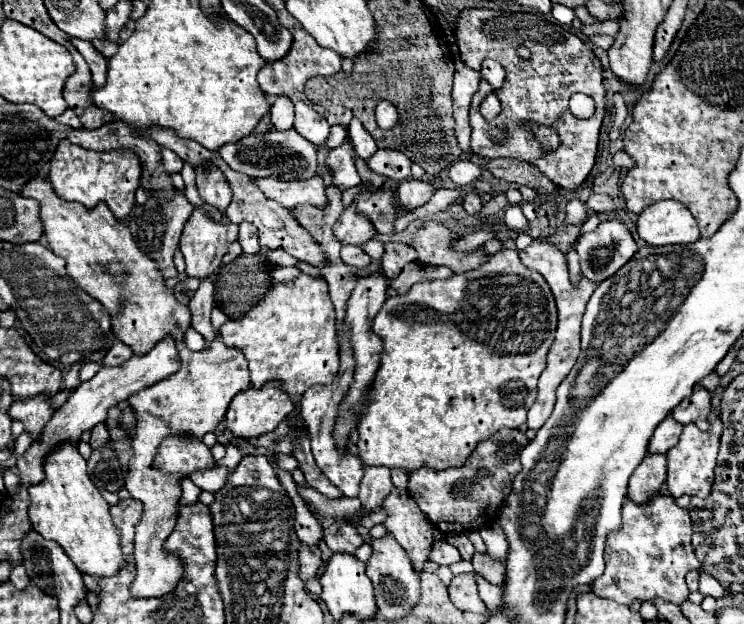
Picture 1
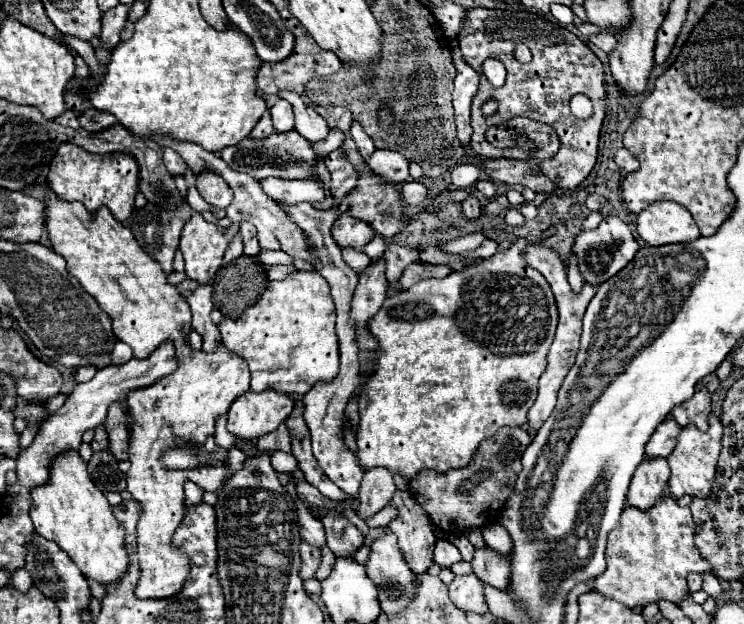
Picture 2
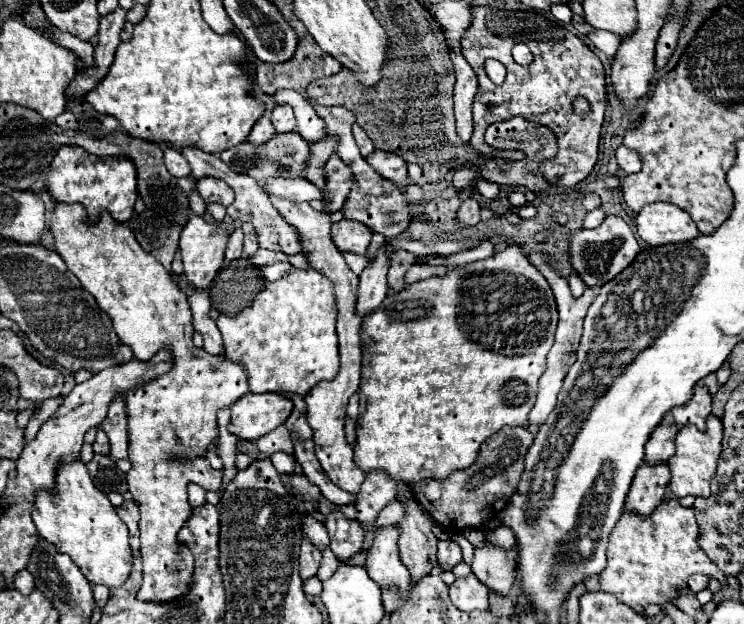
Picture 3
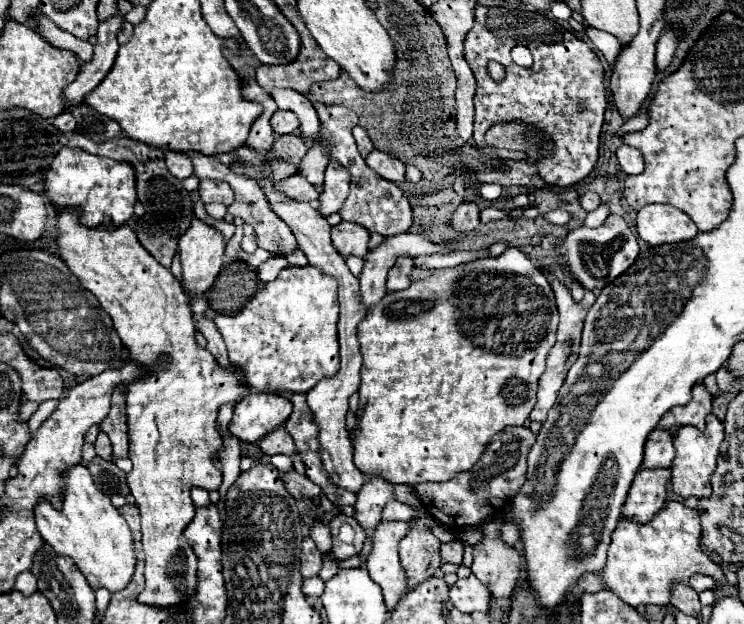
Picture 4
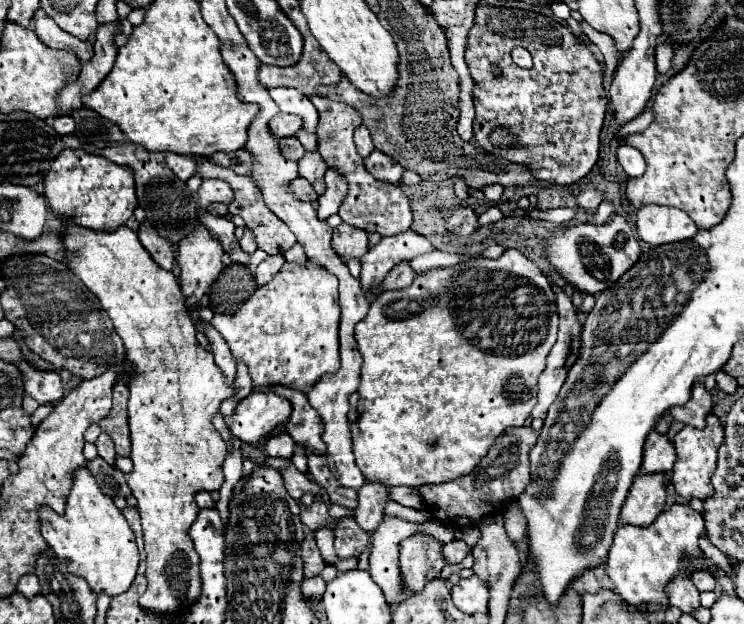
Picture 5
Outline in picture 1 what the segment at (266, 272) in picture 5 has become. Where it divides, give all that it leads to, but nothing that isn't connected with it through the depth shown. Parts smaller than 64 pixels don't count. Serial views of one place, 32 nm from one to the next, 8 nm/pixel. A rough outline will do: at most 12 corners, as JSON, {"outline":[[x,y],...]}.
{"outline":[[276,266],[272,278],[276,282],[290,282],[298,278],[298,268]]}

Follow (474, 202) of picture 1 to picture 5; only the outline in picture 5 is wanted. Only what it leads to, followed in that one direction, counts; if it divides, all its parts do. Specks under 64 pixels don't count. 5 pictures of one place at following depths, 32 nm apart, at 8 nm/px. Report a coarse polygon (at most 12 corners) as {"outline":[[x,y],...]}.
{"outline":[[460,206],[448,218],[450,232],[468,236],[478,216],[472,206]]}

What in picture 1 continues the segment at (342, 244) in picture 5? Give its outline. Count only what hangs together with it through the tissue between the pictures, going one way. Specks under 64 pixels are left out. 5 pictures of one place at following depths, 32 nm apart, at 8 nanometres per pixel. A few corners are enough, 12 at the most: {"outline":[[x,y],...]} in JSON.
{"outline":[[344,208],[334,224],[342,244],[362,246],[376,236],[376,228],[356,210]]}

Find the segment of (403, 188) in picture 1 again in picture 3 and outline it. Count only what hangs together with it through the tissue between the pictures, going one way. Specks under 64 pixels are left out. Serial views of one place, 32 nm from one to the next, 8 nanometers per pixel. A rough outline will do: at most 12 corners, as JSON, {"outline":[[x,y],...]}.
{"outline":[[418,184],[406,186],[404,196],[410,204],[418,204],[424,188]]}

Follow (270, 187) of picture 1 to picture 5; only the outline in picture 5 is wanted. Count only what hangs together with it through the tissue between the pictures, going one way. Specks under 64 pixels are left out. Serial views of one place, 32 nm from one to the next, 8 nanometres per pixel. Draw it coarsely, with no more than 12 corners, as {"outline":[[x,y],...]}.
{"outline":[[294,178],[288,190],[306,202],[318,198],[312,184],[304,178]]}

